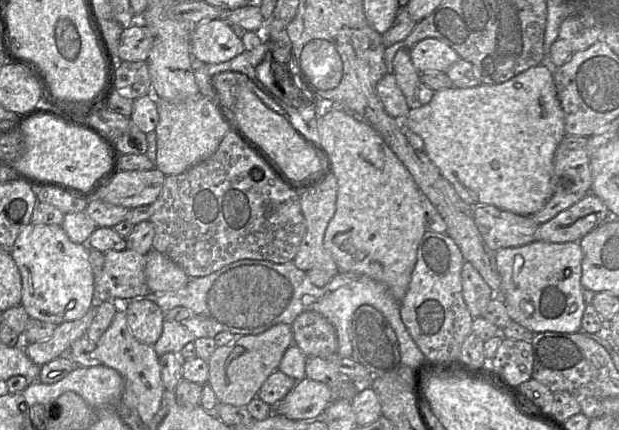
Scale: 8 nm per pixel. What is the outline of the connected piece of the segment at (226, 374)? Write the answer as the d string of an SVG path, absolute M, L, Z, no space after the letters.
M278 323L258 335L237 336L236 340L215 349L207 360L209 365L208 383L213 389L218 404L246 407L257 397L266 379L279 370L281 359L287 348L293 343L292 326Z

